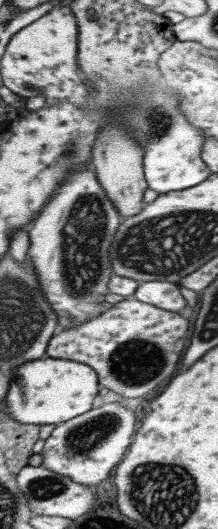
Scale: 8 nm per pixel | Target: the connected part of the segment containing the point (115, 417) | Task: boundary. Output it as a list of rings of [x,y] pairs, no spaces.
[[[111,402],[93,408],[54,426],[40,453],[40,466],[70,478],[75,484],[95,487],[109,476],[111,468],[116,466],[125,450],[129,448],[133,428],[135,428],[134,414],[121,404]]]

